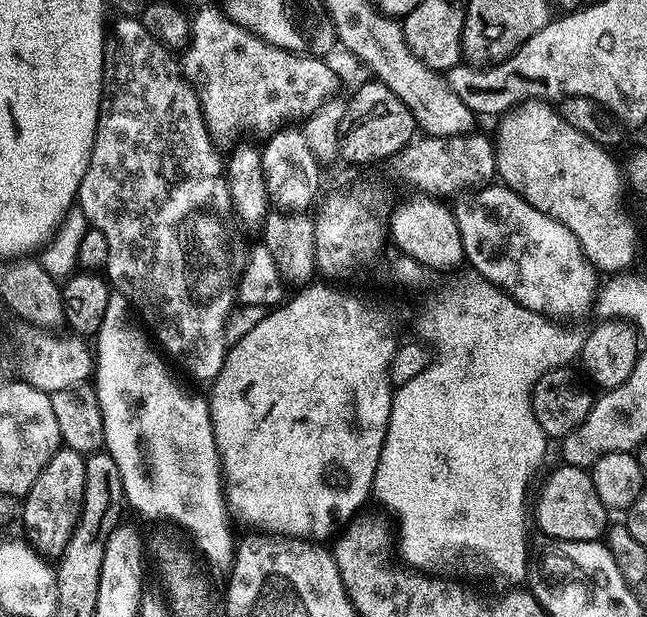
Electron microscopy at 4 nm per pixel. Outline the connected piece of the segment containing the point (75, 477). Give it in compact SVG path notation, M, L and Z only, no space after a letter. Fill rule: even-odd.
M61 447L44 467L23 501L25 504L22 516L30 536L28 538L39 555L63 555L80 517L84 492L85 457L79 452Z

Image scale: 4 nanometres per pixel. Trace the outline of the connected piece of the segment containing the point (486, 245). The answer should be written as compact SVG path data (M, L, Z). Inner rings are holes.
M480 186L475 190L465 191L456 202L454 215L464 251L463 259L476 271L473 273L480 280L499 289L505 297L515 300L524 311L536 312L543 318L572 316L591 302L592 291L596 288L596 282L592 278L593 265L585 256L579 238L562 222L558 222L553 216L542 214L534 206L527 204L518 193L503 186Z

